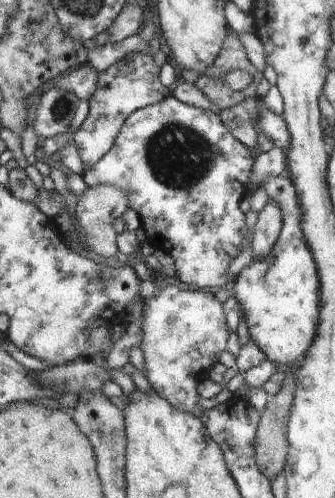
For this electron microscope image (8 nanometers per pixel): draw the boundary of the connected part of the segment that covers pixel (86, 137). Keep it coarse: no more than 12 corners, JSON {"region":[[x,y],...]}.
{"region":[[152,56],[98,72],[72,136],[83,173],[111,151],[130,115],[172,95]]}

